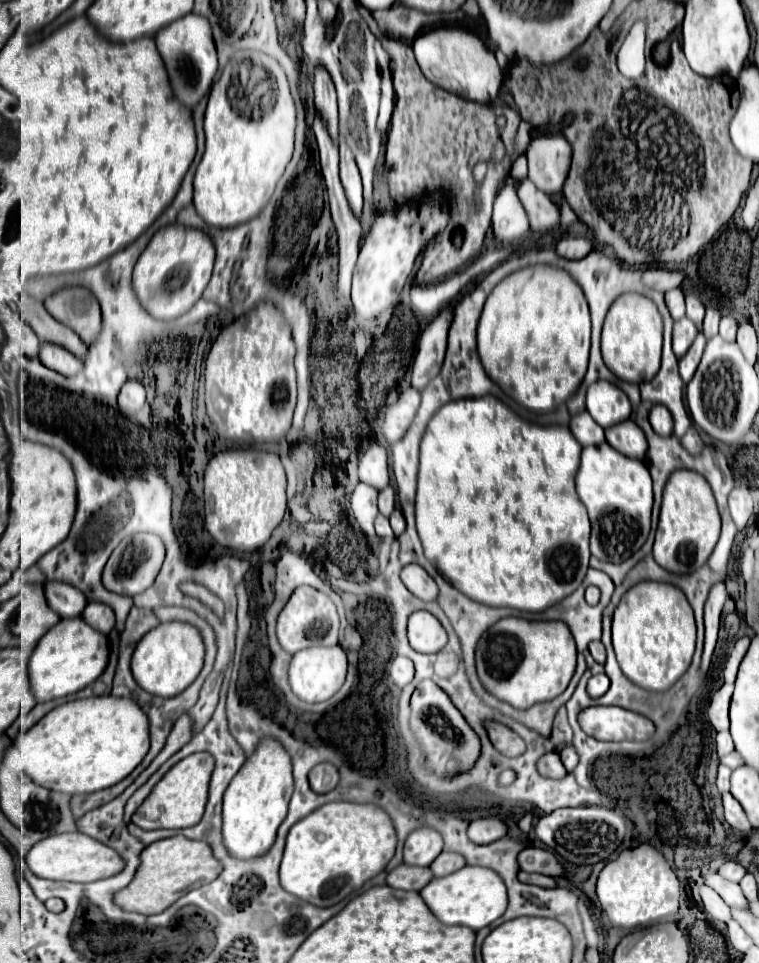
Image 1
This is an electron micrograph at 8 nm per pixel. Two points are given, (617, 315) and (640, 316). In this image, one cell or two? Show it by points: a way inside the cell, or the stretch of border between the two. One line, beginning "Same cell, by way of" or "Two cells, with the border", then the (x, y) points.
Same cell, by way of (628, 311)

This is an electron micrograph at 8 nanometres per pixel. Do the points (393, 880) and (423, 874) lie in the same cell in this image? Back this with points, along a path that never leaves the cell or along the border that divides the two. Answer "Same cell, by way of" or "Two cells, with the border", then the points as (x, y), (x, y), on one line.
Same cell, by way of (408, 878)

